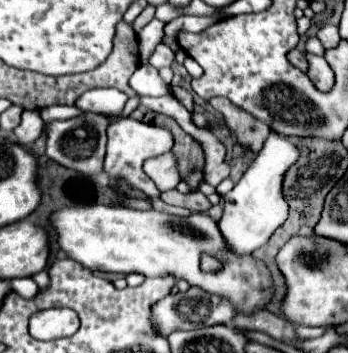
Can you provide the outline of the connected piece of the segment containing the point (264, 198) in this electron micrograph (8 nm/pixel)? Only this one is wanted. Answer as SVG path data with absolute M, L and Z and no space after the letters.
M270 131L260 153L250 163L250 167L244 171L236 187L230 193L222 195L224 215L218 225L226 239L226 245L236 255L254 253L258 247L266 245L272 233L286 221L288 205L286 205L286 199L282 197L282 181L284 181L286 169L290 169L290 165L294 165L298 157L300 157L300 149L294 143L290 143L286 135Z

